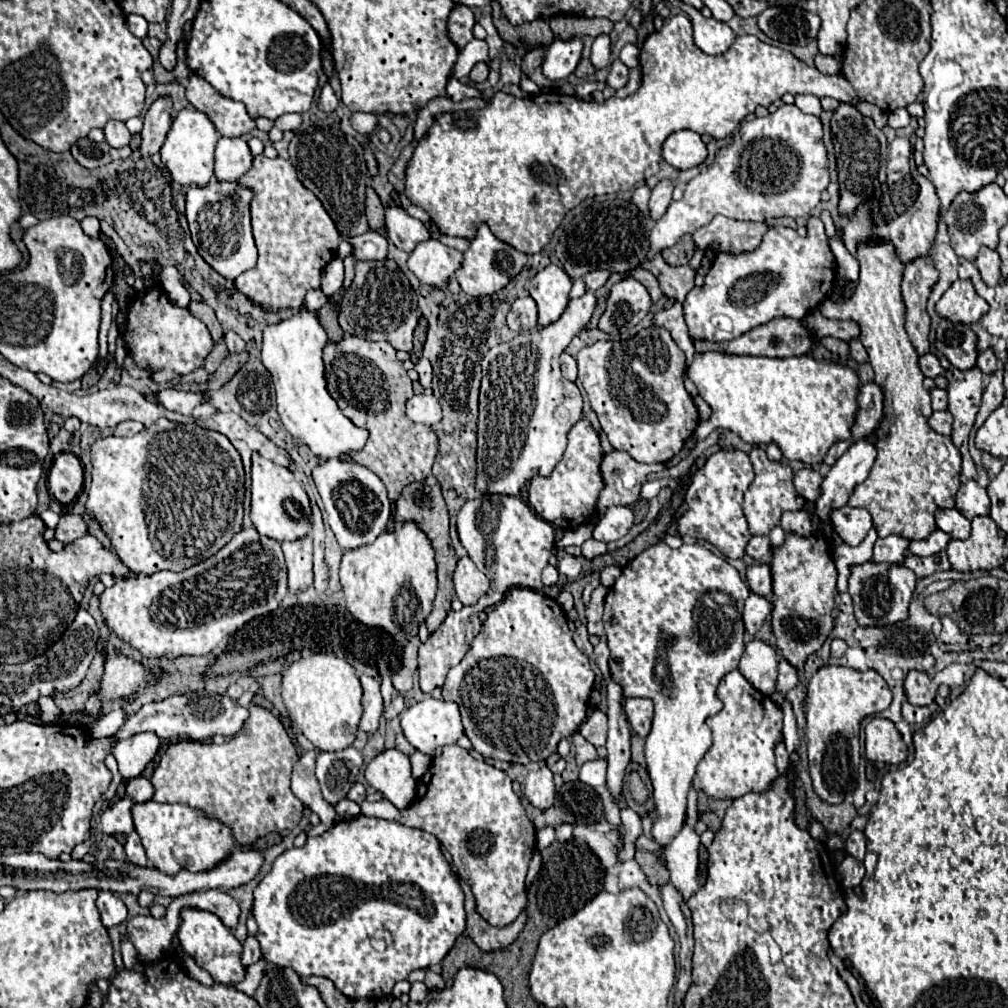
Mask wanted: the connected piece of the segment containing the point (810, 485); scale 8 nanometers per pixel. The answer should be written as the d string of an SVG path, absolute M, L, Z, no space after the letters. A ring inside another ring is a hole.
M805 467L795 473L793 483L795 483L795 489L799 495L803 495L807 501L815 501L821 493L821 481L823 481L823 477L815 469Z

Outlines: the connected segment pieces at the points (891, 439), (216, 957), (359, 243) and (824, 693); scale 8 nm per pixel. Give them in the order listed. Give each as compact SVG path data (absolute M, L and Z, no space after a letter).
M873 243L873 245L859 247L857 259L861 263L861 275L859 275L859 285L853 297L845 305L819 305L821 315L827 319L851 319L859 323L861 327L859 339L865 345L869 353L869 363L875 371L873 381L883 391L883 419L879 427L873 431L873 435L869 437L869 441L877 449L877 457L869 471L869 477L855 487L847 505L867 509L873 517L873 525L879 537L899 535L909 541L925 539L937 529L933 513L939 507L955 507L955 493L959 491L959 485L961 485L961 453L957 451L957 447L951 443L949 437L935 433L927 425L927 419L933 413L933 409L931 409L929 391L923 387L925 377L917 363L919 355L913 349L905 331L905 303L901 297L903 263L895 257L895 251L889 243Z
M183 909L181 911L181 927L179 927L179 941L187 955L195 959L195 963L205 969L215 983L233 987L239 981L245 979L245 967L241 963L243 945L237 941L237 937L221 923L221 919L209 911L195 911L195 909Z
M367 231L359 237L349 237L349 243L353 245L353 253L343 261L345 263L345 281L343 289L351 287L353 275L355 275L355 261L379 261L387 257L387 239L375 231Z
M823 665L811 675L805 695L805 735L813 789L821 801L837 805L857 787L859 725L867 715L881 713L889 707L891 691L875 671Z

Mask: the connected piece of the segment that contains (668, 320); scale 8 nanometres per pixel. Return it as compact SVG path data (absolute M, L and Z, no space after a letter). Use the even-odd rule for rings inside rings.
M661 309L661 311L655 313L653 323L669 329L671 337L675 339L675 343L685 351L686 368L689 367L691 359L693 359L693 353L695 353L695 347L693 347L693 341L689 337L689 333L687 333L683 311L681 309Z

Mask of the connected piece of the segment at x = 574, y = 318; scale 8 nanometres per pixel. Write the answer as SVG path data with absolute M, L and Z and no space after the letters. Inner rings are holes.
M589 291L579 299L569 301L567 309L559 321L547 325L545 329L527 331L517 335L513 341L489 349L483 357L483 381L479 395L479 447L477 447L477 489L481 493L501 493L501 495L521 495L525 481L533 475L549 475L561 461L567 435L571 427L583 417L583 399L575 383L567 381L559 369L559 355L571 343L571 339L589 323L597 305L597 297Z

